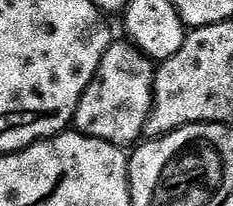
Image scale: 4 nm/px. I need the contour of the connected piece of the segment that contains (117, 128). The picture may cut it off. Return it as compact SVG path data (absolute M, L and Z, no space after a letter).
M129 41L122 42L112 42L105 57L101 57L101 65L77 105L73 127L80 135L127 149L138 144L143 134L143 126L151 112L151 98L155 96L157 67Z

